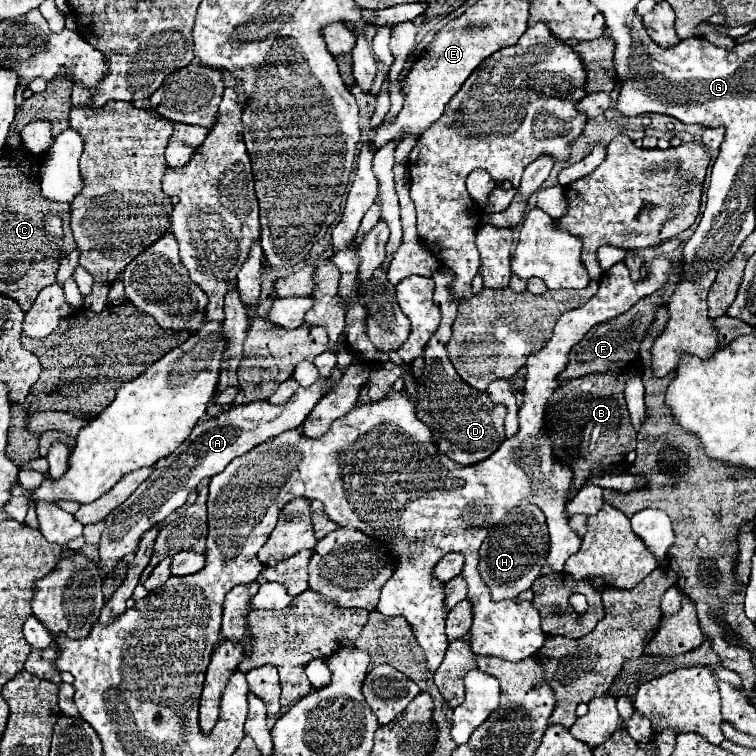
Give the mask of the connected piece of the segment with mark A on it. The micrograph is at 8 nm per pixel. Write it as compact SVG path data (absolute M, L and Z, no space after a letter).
M327 350L321 356L317 356L313 364L317 366L317 370L321 374L321 382L317 382L309 388L299 388L295 392L295 396L291 396L289 402L271 404L267 400L257 400L257 402L235 404L215 418L197 422L191 436L181 446L177 446L175 452L161 458L157 462L155 472L121 504L121 508L113 510L105 518L105 530L99 540L99 568L105 570L107 574L111 574L113 568L119 564L119 560L123 560L127 554L133 554L137 550L141 536L149 528L163 522L171 512L175 512L179 506L183 506L193 488L197 488L203 480L223 472L225 466L233 458L249 452L257 444L261 444L285 430L301 426L305 422L305 418L309 416L309 412L315 408L315 404L327 394L325 380L337 366L337 352Z

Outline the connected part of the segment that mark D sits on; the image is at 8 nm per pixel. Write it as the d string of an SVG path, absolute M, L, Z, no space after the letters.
M443 268L443 270L437 270L433 274L433 280L435 280L435 304L441 308L441 324L439 324L437 332L433 334L431 342L425 348L425 370L423 370L423 378L417 380L417 388L419 388L419 394L421 394L421 398L417 402L417 418L421 418L431 428L433 438L435 438L439 450L445 456L449 456L457 464L467 466L467 464L475 464L475 462L481 462L487 456L491 456L501 446L501 442L505 440L505 426L503 426L505 406L503 404L493 404L485 392L473 390L467 382L463 382L459 378L453 364L449 362L449 352L447 352L445 346L451 338L451 324L453 324L455 314L457 314L457 296L451 292L453 274L447 268Z

